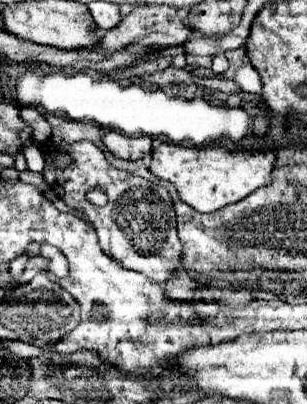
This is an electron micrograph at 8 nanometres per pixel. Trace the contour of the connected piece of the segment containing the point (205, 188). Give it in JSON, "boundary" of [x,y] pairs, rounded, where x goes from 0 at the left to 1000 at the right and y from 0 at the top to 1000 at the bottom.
{"boundary":[[[560,349],[521,354],[489,384],[489,428],[554,448],[599,502],[651,527],[697,527],[749,502],[769,502],[821,473],[866,463],[886,448],[899,379],[879,369],[769,369],[736,374],[717,359],[606,364]]]}

